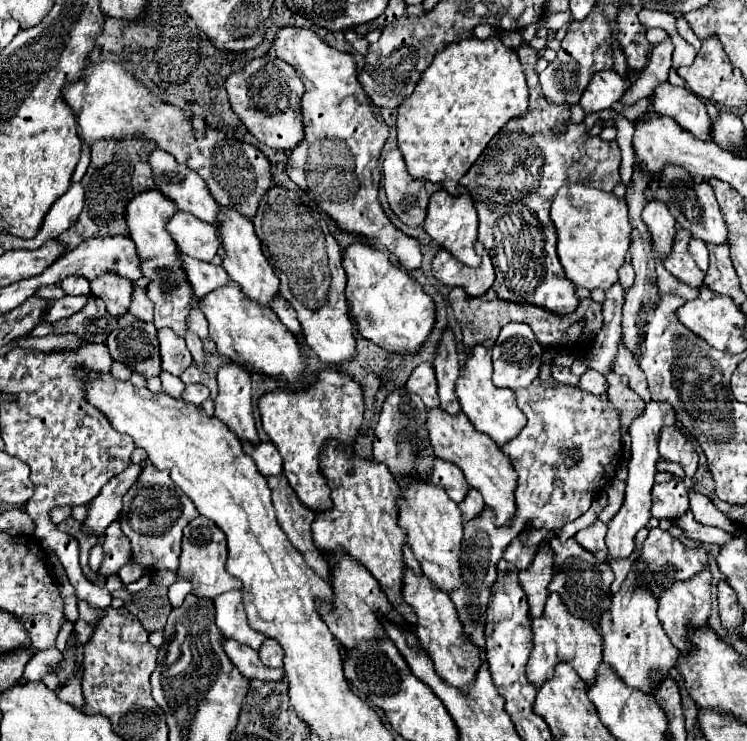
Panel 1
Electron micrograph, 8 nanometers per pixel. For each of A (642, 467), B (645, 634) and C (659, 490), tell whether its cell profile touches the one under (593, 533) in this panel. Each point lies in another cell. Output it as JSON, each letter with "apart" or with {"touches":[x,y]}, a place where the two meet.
{"A":{"touches":[606,544]},"B":"apart","C":"apart"}

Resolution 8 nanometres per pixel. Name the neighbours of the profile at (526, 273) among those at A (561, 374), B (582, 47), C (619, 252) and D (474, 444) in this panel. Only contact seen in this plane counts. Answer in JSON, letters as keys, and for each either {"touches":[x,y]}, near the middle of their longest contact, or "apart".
{"A":"apart","B":{"touches":[544,97]},"C":{"touches":[556,231]},"D":"apart"}

